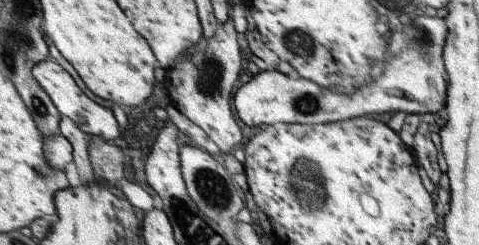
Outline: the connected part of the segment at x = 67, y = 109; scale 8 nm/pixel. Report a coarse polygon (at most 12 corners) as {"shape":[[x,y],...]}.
{"shape":[[56,60],[35,78],[86,134],[121,142],[113,109],[95,102]]}

